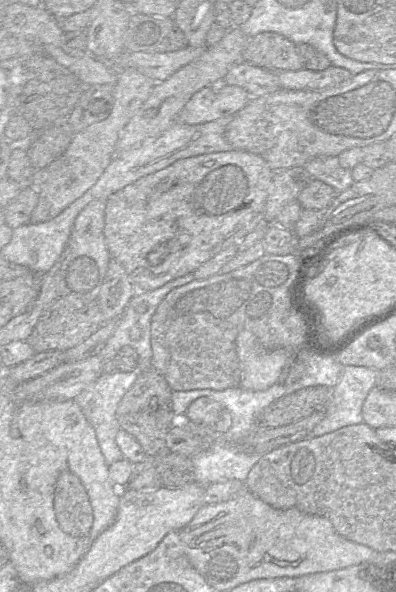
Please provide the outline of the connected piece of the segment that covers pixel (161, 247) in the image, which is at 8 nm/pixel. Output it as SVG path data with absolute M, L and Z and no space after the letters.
M231 150L178 160L170 166L153 174L144 176L133 184L112 194L105 202L104 213L104 238L107 249L111 255L111 260L104 283L97 298L97 303L102 313L103 323L121 317L131 298L137 291L154 290L178 277L192 274L203 263L229 246L239 244L248 233L263 224L264 205L271 188L273 173L274 171L259 155L242 150Z

